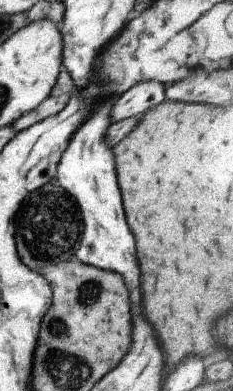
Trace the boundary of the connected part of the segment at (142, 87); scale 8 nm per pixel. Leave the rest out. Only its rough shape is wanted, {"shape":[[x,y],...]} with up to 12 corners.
{"shape":[[143,81],[119,95],[110,123],[140,116],[166,100],[166,86]]}

